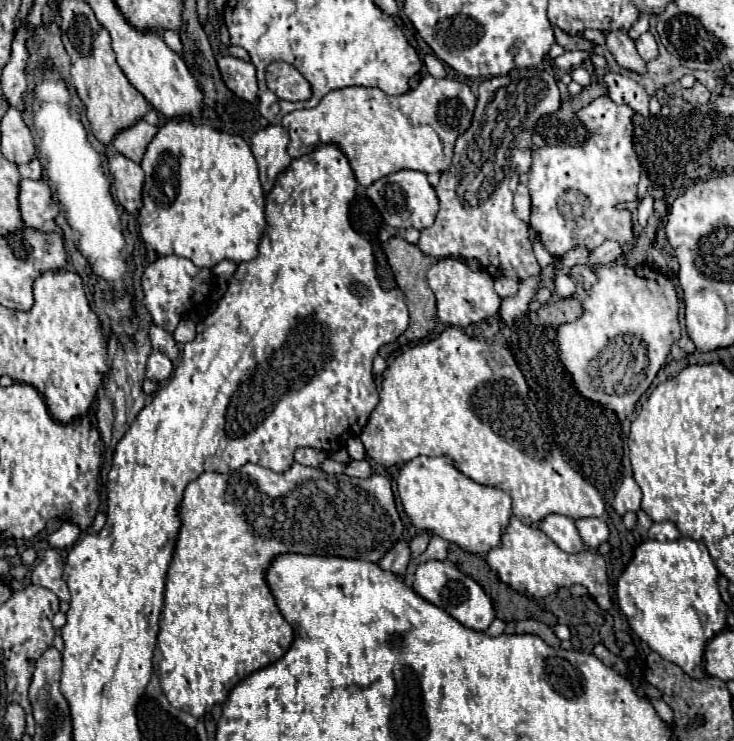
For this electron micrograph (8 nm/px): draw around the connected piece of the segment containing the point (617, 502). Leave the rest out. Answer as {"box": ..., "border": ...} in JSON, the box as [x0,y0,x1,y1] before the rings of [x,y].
{"box":[610,477,642,517],"border":[[[626,477],[622,481],[622,485],[616,489],[614,497],[610,499],[610,505],[622,517],[628,511],[638,511],[640,509],[640,501],[642,501],[640,487],[636,485],[636,481],[632,477]]]}

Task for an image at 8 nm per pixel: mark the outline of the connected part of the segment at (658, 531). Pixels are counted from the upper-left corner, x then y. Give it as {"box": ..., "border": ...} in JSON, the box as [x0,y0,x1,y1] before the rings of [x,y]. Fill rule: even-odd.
{"box":[648,521,680,541],"border":[[[664,521],[664,523],[654,523],[648,531],[650,539],[656,539],[656,541],[676,541],[680,537],[680,531],[674,523],[670,521]]]}

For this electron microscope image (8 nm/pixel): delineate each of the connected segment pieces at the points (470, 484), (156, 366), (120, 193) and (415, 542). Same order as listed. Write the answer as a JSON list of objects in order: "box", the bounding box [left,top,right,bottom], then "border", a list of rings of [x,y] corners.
[{"box":[396,457,512,553],"border":[[[416,457],[404,463],[396,483],[402,507],[414,527],[432,531],[468,553],[486,553],[500,545],[500,533],[512,515],[512,503],[506,491],[472,481],[446,457]]]},{"box":[146,351,174,383],"border":[[[154,351],[154,353],[150,353],[148,363],[146,363],[146,379],[156,381],[156,383],[164,383],[170,379],[172,369],[174,369],[172,361],[164,353]]]},{"box":[108,153,144,213],"border":[[[112,153],[108,155],[108,169],[114,177],[114,195],[122,203],[122,207],[128,213],[134,213],[142,207],[142,181],[144,181],[144,171],[138,163],[132,159]]]},{"box":[410,533,430,557],"border":[[[424,533],[424,535],[416,535],[416,537],[410,541],[412,557],[418,557],[420,553],[424,553],[424,551],[426,551],[426,547],[428,547],[428,541],[430,541],[430,533]]]}]

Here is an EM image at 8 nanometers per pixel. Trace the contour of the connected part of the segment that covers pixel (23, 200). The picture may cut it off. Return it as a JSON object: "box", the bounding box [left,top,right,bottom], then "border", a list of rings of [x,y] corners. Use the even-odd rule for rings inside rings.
{"box":[18,179,58,229],"border":[[[22,179],[18,203],[26,227],[40,229],[44,221],[54,219],[58,215],[58,205],[52,201],[52,191],[44,181]]]}

